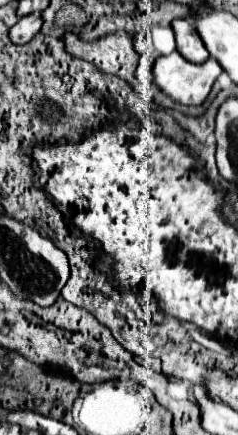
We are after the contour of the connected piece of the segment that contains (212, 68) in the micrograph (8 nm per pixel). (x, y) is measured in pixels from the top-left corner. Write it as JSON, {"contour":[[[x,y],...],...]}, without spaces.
{"contour":[[[178,51],[170,53],[170,55],[164,55],[164,57],[158,57],[154,67],[152,67],[152,77],[154,77],[154,83],[156,87],[168,95],[174,103],[180,103],[180,105],[202,105],[210,91],[212,91],[212,85],[216,81],[216,77],[222,73],[222,67],[218,65],[218,61],[214,59],[208,59],[206,63],[202,65],[196,65],[196,63],[190,63],[186,61]]]}

